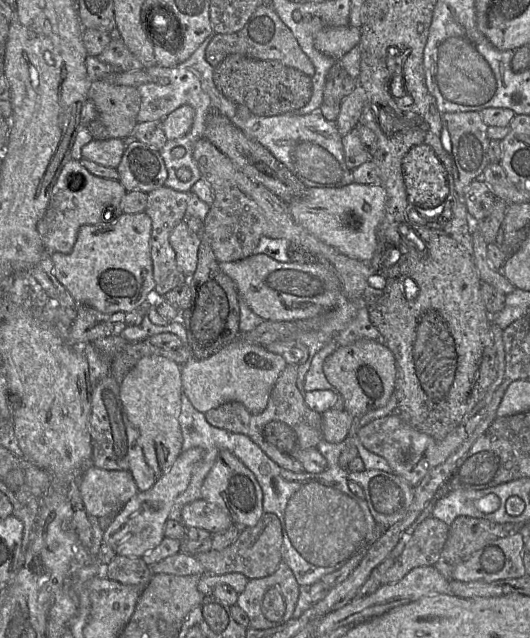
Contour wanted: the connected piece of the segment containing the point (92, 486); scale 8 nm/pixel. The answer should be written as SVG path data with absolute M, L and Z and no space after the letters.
M89 466L80 477L79 490L87 513L97 518L117 514L139 490L129 471Z

